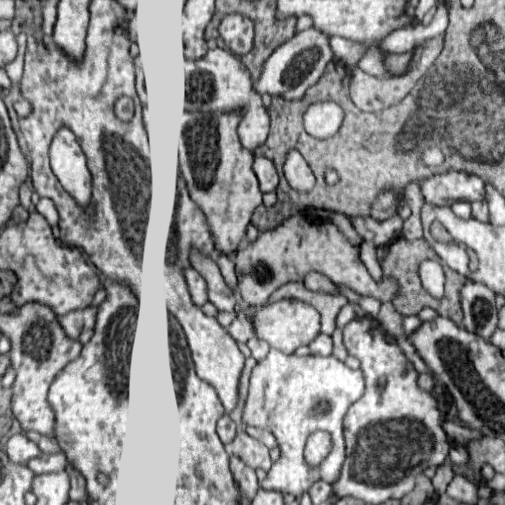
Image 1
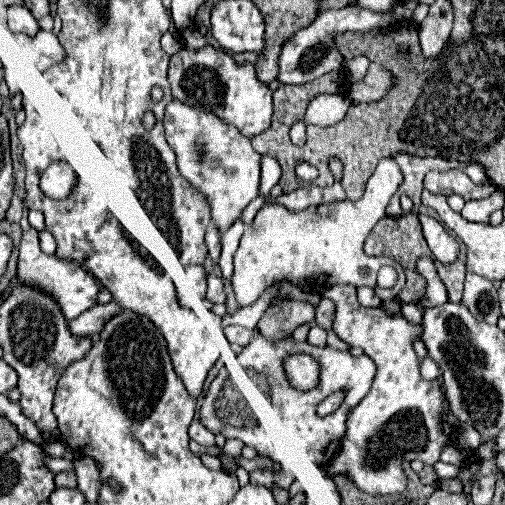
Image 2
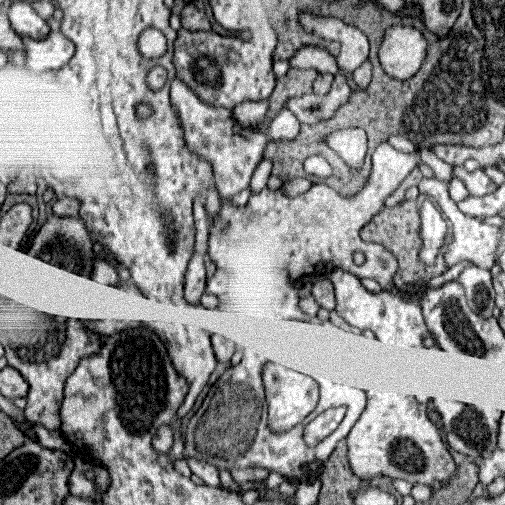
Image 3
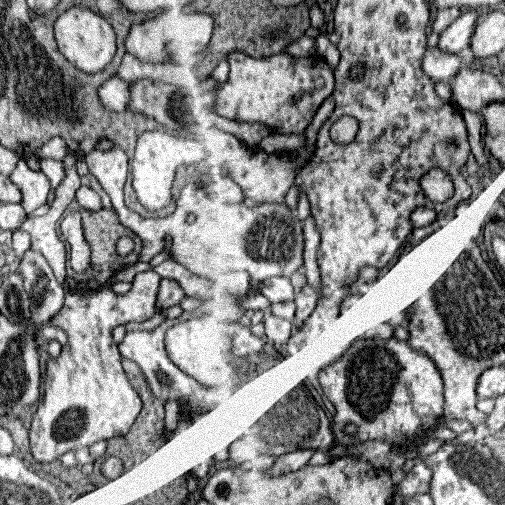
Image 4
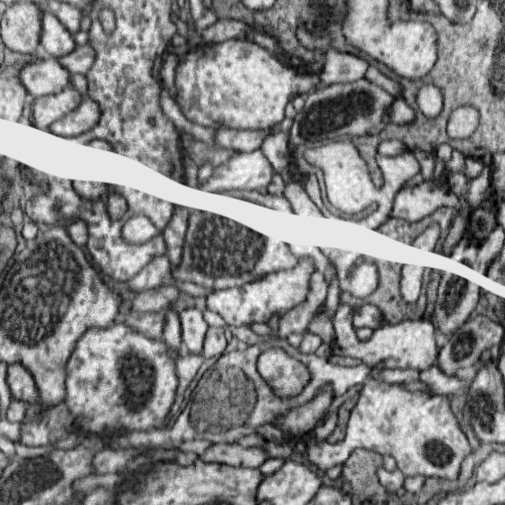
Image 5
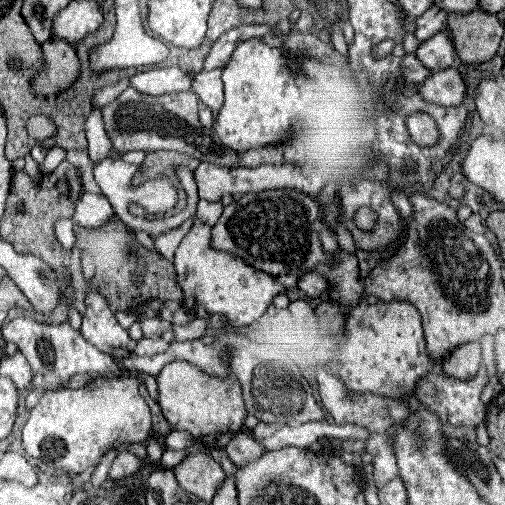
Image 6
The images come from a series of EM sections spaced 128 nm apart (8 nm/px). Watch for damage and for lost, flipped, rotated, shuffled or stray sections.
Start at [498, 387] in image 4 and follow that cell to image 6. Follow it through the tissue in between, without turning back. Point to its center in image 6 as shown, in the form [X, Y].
[461, 363]

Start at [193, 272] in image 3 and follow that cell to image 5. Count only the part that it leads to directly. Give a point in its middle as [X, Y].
[194, 327]

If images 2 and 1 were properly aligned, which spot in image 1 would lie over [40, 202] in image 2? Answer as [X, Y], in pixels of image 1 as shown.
[45, 191]

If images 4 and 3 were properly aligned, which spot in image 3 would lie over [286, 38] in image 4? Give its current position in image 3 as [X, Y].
[224, 10]

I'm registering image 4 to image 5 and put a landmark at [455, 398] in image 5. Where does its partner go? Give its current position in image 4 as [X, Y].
[31, 365]

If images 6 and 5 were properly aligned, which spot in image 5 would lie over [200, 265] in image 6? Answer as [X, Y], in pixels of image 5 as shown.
[298, 280]

